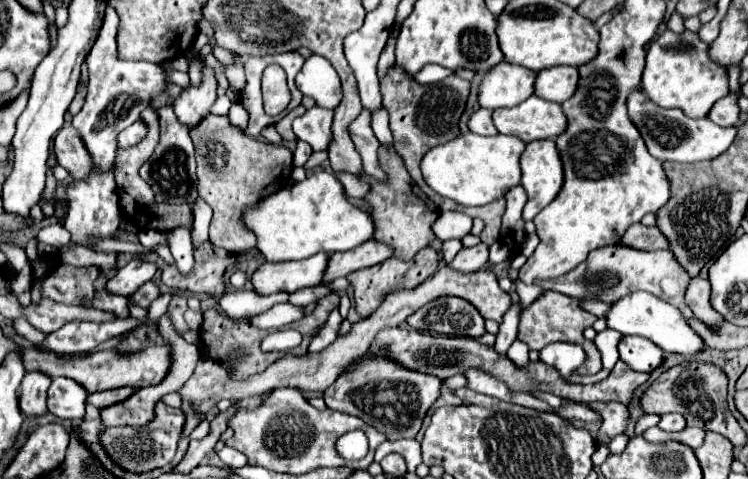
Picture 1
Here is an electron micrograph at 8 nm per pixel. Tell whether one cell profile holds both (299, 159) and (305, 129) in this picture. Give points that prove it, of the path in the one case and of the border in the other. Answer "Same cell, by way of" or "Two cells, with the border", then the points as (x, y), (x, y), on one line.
Two cells, with the border (297, 140), (305, 141), (306, 143), (308, 143), (308, 145), (312, 147), (313, 151)

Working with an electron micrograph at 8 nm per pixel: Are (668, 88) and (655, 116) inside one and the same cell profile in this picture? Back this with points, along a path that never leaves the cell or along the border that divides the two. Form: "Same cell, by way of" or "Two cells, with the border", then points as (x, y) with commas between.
Two cells, with the border (641, 90), (652, 101), (654, 101), (654, 103), (657, 103), (660, 107), (666, 109), (680, 108), (686, 115), (689, 115), (692, 119), (707, 118)

